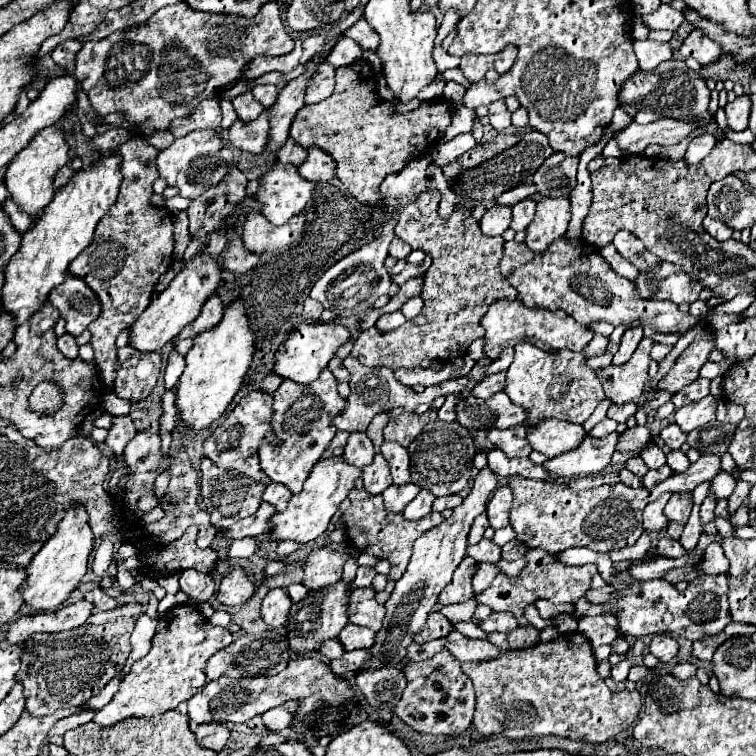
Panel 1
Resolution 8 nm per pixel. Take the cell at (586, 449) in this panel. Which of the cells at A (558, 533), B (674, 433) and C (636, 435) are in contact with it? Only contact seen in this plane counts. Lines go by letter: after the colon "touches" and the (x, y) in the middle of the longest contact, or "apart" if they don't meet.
A: touches (559, 478)
B: apart
C: touches (617, 443)

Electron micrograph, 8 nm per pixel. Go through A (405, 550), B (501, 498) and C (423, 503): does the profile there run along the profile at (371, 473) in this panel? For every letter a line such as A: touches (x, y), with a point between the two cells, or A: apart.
A: touches (371, 493)
B: apart
C: apart

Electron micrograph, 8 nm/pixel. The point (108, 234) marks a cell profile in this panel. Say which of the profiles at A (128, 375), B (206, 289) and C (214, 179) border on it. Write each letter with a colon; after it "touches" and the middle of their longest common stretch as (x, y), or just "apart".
A: touches (115, 368)
B: touches (140, 315)
C: touches (156, 164)

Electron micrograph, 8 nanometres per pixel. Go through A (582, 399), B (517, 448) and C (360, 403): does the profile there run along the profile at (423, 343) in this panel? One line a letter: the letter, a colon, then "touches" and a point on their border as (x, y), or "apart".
A: apart
B: apart
C: touches (370, 365)

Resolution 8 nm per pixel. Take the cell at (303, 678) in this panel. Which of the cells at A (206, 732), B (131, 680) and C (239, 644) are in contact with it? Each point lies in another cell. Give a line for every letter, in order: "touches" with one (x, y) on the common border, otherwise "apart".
A: touches (209, 722)
B: touches (198, 691)
C: touches (252, 676)

